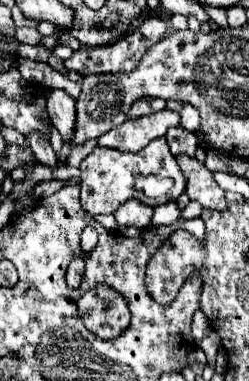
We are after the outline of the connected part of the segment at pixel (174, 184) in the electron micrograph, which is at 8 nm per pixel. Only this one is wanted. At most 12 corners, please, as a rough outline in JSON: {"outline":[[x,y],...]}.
{"outline":[[165,138],[139,152],[95,148],[81,162],[81,206],[159,206],[185,190]]}

